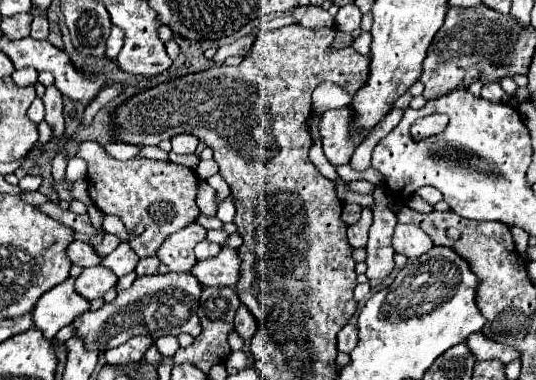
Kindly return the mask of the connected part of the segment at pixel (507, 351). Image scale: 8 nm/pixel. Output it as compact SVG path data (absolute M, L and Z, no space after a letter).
M476 332L472 334L468 340L466 340L470 352L478 358L478 360L500 360L504 364L510 364L512 360L518 360L520 358L520 352L516 352L512 346L504 346L504 344L498 344L490 338L486 338L482 332Z

